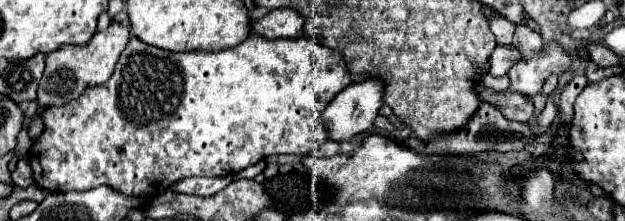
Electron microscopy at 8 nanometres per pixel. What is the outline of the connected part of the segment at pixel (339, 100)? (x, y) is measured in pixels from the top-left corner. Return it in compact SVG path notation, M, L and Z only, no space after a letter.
M367 80L349 84L341 90L323 112L327 140L343 142L371 128L383 104L383 82Z

